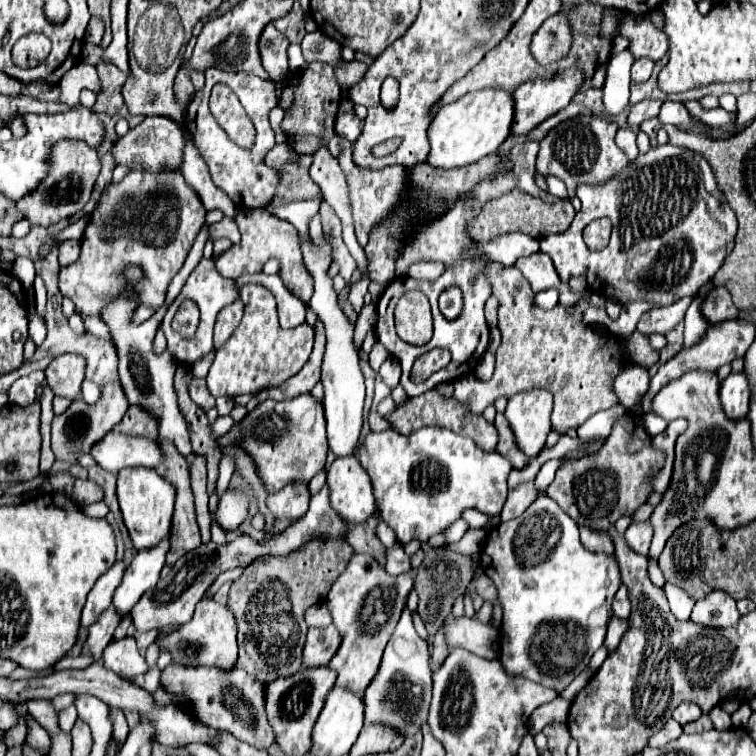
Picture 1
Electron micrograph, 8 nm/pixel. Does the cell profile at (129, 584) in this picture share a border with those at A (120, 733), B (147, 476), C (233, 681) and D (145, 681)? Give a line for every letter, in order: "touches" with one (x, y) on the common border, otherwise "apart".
A: apart
B: touches (155, 544)
C: apart
D: apart

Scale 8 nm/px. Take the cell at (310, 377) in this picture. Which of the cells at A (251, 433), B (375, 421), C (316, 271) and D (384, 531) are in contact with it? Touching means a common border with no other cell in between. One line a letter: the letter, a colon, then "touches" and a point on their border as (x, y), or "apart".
A: touches (285, 399)
B: apart
C: touches (324, 347)
D: apart

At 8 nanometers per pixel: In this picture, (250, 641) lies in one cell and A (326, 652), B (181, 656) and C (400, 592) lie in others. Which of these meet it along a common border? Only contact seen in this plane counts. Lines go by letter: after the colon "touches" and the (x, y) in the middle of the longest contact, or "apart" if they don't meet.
A: touches (303, 647)
B: touches (236, 633)
C: touches (338, 577)

